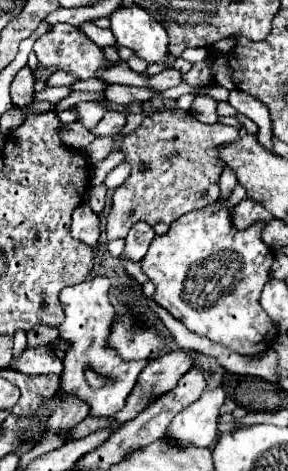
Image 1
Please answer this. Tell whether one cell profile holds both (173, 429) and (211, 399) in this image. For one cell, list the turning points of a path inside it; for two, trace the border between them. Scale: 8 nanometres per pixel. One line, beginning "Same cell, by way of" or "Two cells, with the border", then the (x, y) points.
Same cell, by way of (180, 431)

